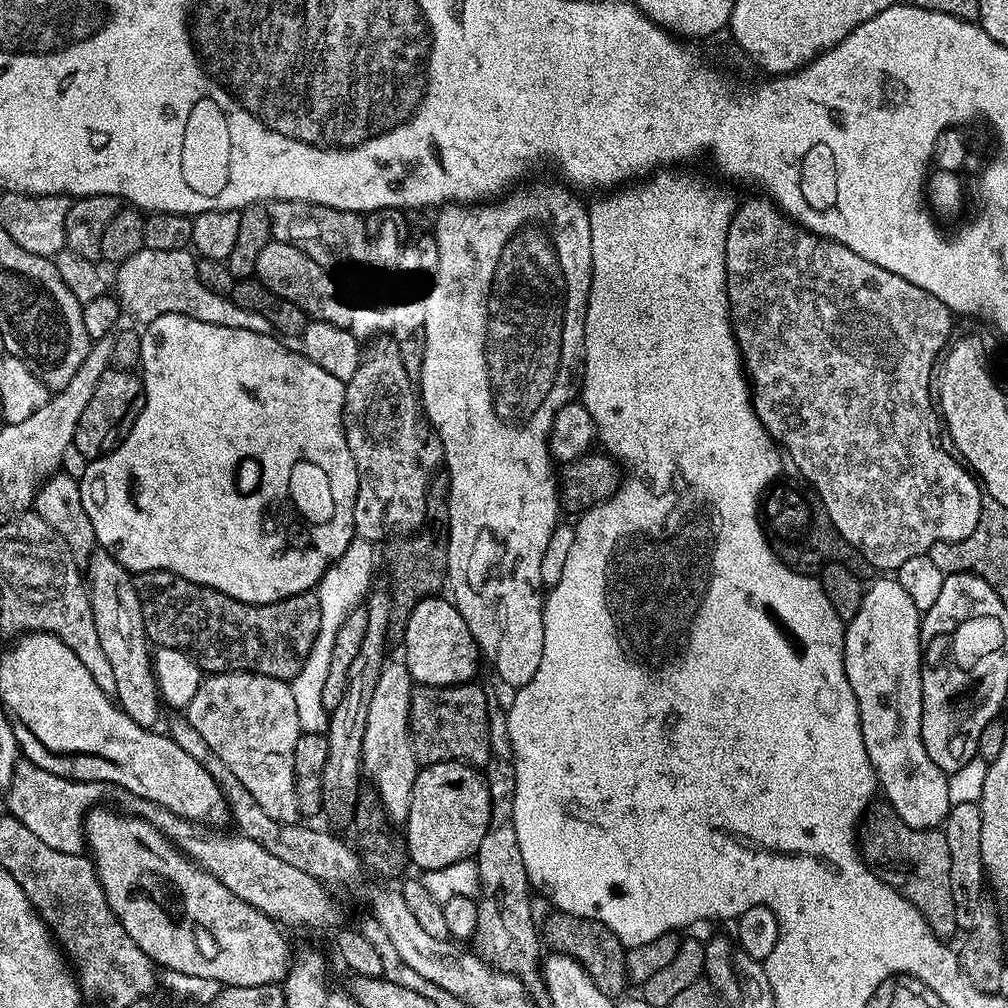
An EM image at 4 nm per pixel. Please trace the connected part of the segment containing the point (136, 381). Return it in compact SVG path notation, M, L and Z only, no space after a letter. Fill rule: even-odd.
M109 367L108 371L102 374L102 378L98 378L94 395L90 398L82 418L78 418L73 445L87 461L110 454L141 419L143 405L143 379L135 371Z

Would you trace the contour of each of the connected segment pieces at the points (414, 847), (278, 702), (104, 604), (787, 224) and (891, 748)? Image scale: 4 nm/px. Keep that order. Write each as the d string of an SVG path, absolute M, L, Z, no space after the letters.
M447 760L421 767L416 773L408 818L402 828L409 861L425 873L475 857L490 824L490 810L487 782L473 765Z
M217 672L201 679L194 698L188 703L186 717L213 748L214 754L226 762L232 771L231 779L248 791L257 809L282 825L295 825L301 819L294 778L294 746L298 746L301 730L289 681L257 672Z
M97 550L86 562L86 587L94 614L94 626L98 629L98 642L102 642L102 651L114 673L114 699L127 716L134 718L134 722L143 728L152 728L160 716L162 701L133 573L122 567L108 552Z
M763 199L748 200L737 207L736 213L732 215L724 247L732 332L736 335L736 345L740 348L744 370L750 381L752 404L756 407L762 426L769 437L783 449L787 459L788 456L792 459L793 466L813 484L811 487L819 497L827 523L829 520L836 527L835 535L845 540L851 548L857 548L866 562L872 564L873 569L900 568L902 562L909 558L928 553L930 546L939 540L965 540L978 526L982 488L975 475L949 451L942 439L942 420L934 403L933 384L934 369L949 343L948 335L952 332L954 313L942 302L938 302L934 294L926 294L926 290L906 282L906 278L898 278L898 274L890 274L890 270L882 270L882 266L866 262L862 254L854 254L854 250L844 244L833 244L831 240L797 226L771 199Z
M895 578L875 580L871 581L872 585L867 585L862 606L858 606L858 614L847 621L844 630L844 677L848 679L856 695L862 742L866 746L866 754L870 754L870 762L876 771L876 782L882 796L884 792L883 799L898 814L898 818L906 822L906 826L914 826L918 830L939 829L948 817L953 803L948 789L949 777L932 761L930 754L926 754L926 746L922 742L922 613Z

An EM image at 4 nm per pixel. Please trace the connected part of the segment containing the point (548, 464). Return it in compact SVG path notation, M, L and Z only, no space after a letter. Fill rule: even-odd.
M532 184L529 188L525 186L517 187L515 190L509 191L499 202L480 202L475 206L465 206L458 203L445 204L435 213L436 229L434 235L438 242L438 270L435 276L431 277L432 284L426 288L424 301L426 302L426 330L424 331L424 357L422 358L422 370L418 377L418 396L422 401L422 412L432 423L432 428L436 431L436 436L440 439L440 448L444 451L444 464L446 475L448 477L448 574L446 577L447 587L452 587L450 593L451 599L454 601L457 610L462 614L462 618L466 622L466 626L470 626L470 634L476 639L476 646L481 657L484 656L490 663L496 667L496 672L509 684L512 690L518 689L526 682L530 682L530 678L534 678L534 670L538 670L538 662L542 662L542 638L544 637L544 597L542 591L542 575L541 563L542 554L549 545L550 536L554 534L554 530L562 520L562 505L560 502L560 490L558 487L558 476L552 467L554 461L551 454L548 453L548 435L550 434L550 426L554 422L554 414L558 414L558 410L562 410L564 404L571 404L577 397L584 378L584 361L582 359L582 322L586 318L586 310L588 309L588 295L590 294L590 286L592 285L592 255L590 254L590 218L588 217L588 208L579 200L581 197L577 195L571 187L560 184Z

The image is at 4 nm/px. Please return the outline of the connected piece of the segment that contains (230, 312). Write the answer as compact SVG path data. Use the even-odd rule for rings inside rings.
M144 247L141 252L121 262L115 269L115 295L121 309L128 312L141 325L149 324L162 314L186 314L186 318L198 318L198 322L210 322L214 326L230 326L242 330L268 332L266 318L242 310L231 298L225 298L206 290L198 278L197 257L188 250L150 250Z

